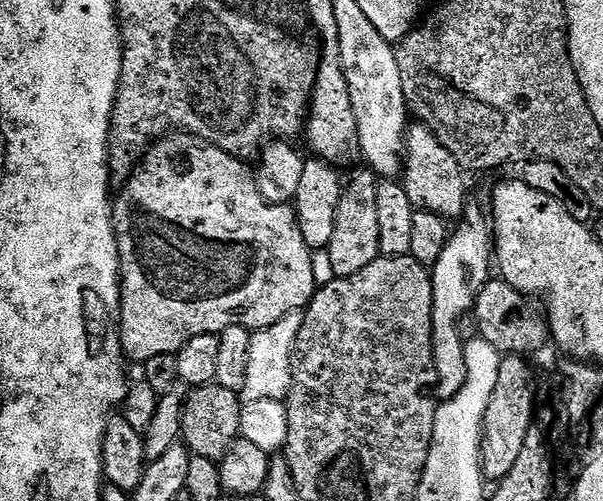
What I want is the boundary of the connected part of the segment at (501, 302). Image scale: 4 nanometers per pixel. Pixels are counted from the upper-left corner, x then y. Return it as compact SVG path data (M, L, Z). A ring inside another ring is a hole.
M489 278L482 286L474 305L475 316L479 339L490 342L501 354L529 354L549 343L548 318L541 305L499 278Z

